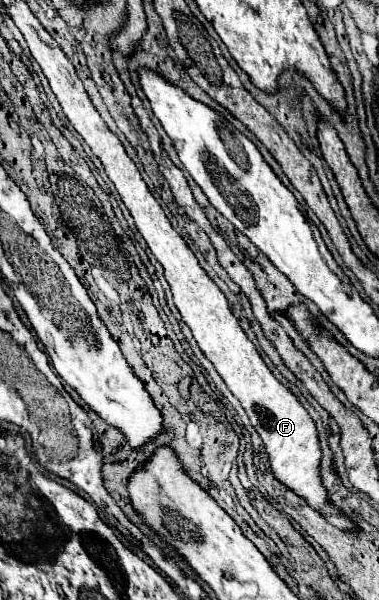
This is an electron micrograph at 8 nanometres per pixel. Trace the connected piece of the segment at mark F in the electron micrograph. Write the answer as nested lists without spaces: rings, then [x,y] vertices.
[[[35,21],[35,25],[17,25],[17,27],[23,33],[29,49],[31,49],[33,59],[39,63],[41,71],[45,73],[45,77],[51,85],[51,91],[55,93],[65,117],[69,119],[73,129],[85,139],[85,143],[91,147],[93,155],[99,157],[99,161],[103,163],[107,177],[113,181],[113,185],[119,191],[125,207],[129,209],[131,217],[135,219],[137,231],[143,235],[143,239],[149,245],[155,259],[163,265],[165,279],[171,285],[175,307],[179,309],[183,321],[191,329],[199,349],[215,365],[217,373],[223,377],[229,391],[241,401],[241,405],[247,411],[253,427],[261,435],[261,439],[265,443],[265,451],[269,455],[273,475],[283,485],[287,485],[291,491],[301,495],[313,509],[321,511],[327,517],[327,521],[331,521],[335,527],[355,531],[357,527],[347,517],[343,517],[337,507],[329,505],[327,491],[321,485],[321,479],[319,479],[321,449],[319,449],[315,421],[309,417],[309,413],[299,403],[299,399],[287,387],[283,387],[275,379],[275,375],[269,371],[269,367],[263,363],[255,345],[247,339],[239,321],[231,313],[223,291],[209,279],[209,275],[201,269],[201,265],[199,265],[197,257],[193,255],[193,251],[189,249],[189,245],[171,227],[171,223],[165,217],[161,205],[157,203],[157,199],[149,191],[147,183],[141,179],[141,173],[139,173],[137,165],[129,159],[129,155],[127,155],[125,147],[121,145],[119,137],[109,131],[109,127],[101,119],[99,111],[93,107],[89,95],[83,89],[83,83],[79,81],[77,73],[71,65],[71,61],[61,51],[57,41],[37,21]]]

